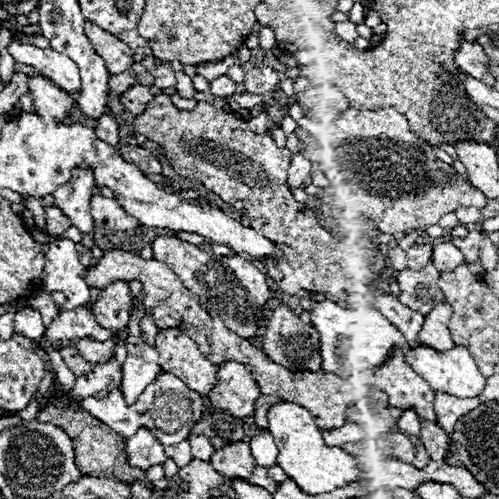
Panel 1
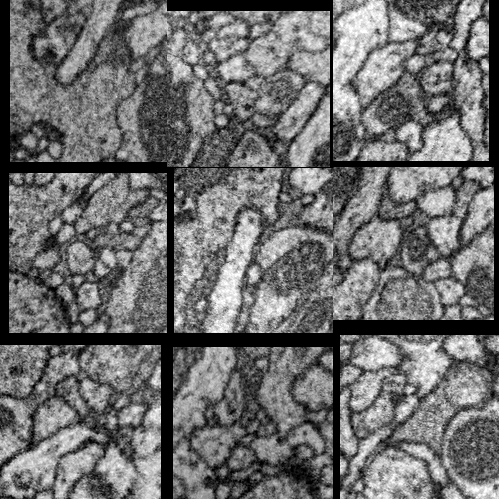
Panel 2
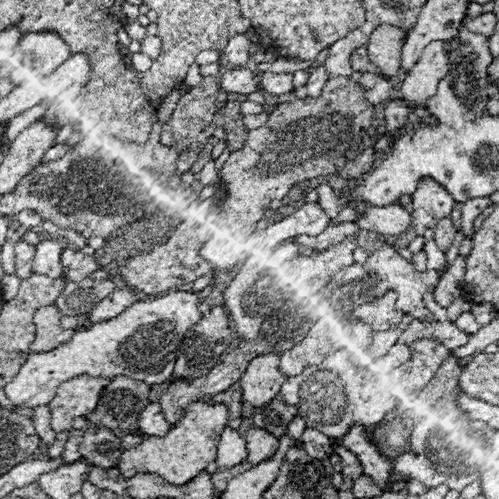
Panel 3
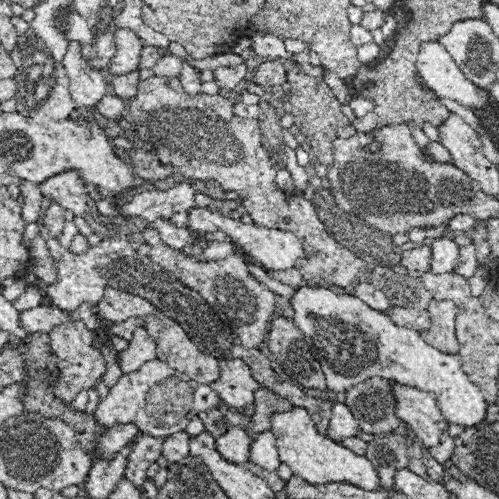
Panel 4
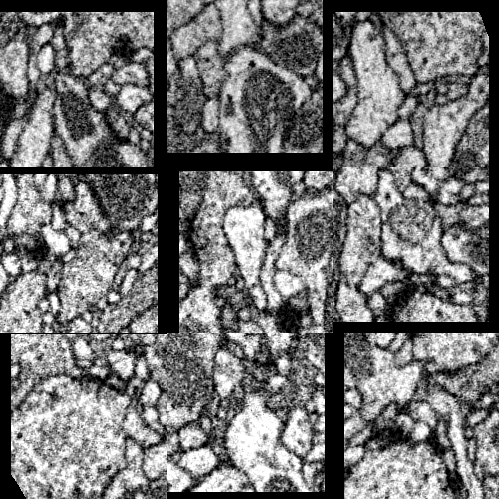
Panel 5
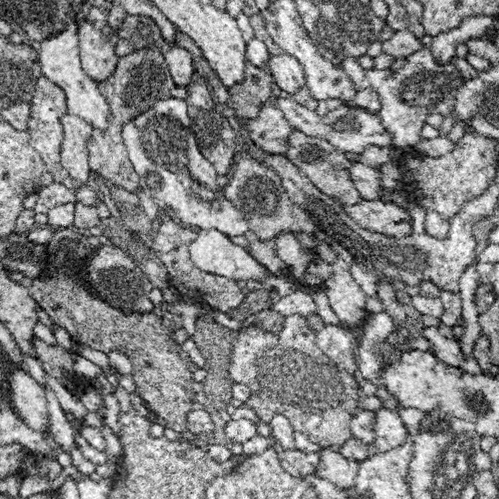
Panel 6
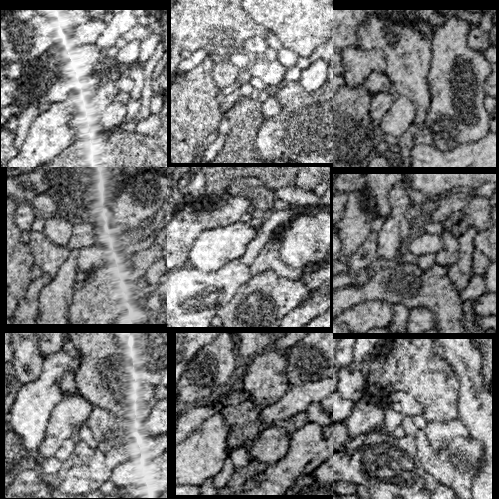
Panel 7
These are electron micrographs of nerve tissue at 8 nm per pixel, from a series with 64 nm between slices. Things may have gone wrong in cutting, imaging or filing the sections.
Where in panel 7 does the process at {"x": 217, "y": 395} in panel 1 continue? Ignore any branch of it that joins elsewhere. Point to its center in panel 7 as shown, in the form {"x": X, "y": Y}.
{"x": 265, "y": 379}

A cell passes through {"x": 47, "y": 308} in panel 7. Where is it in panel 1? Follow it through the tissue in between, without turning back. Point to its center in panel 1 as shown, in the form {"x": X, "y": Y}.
{"x": 434, "y": 333}

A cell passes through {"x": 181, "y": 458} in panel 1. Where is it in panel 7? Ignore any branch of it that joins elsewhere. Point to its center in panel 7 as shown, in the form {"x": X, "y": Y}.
{"x": 387, "y": 467}

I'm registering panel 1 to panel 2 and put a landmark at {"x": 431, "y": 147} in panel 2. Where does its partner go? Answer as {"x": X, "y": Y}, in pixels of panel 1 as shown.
{"x": 329, "y": 453}

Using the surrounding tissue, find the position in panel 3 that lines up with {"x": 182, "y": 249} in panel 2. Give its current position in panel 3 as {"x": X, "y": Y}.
{"x": 256, "y": 184}

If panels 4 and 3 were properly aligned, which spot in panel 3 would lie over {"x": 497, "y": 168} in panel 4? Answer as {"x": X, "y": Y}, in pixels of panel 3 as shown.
{"x": 1, "y": 162}

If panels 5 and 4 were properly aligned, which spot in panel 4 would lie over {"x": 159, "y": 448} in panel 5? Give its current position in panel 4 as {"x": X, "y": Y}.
{"x": 140, "y": 57}

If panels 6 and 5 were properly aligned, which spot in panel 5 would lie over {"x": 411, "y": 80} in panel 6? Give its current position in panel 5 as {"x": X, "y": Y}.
{"x": 484, "y": 233}

